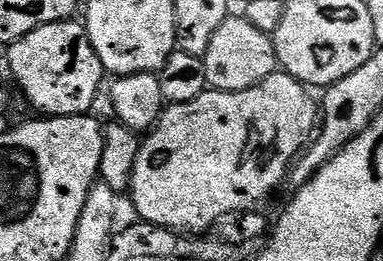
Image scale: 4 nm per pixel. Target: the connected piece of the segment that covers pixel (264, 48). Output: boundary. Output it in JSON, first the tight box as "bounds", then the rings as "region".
{"bounds":[202,16,279,92],"region":[[[227,16],[223,20],[220,28],[216,28],[216,36],[212,36],[212,44],[208,44],[208,52],[202,63],[207,87],[228,92],[252,88],[279,69],[273,37],[260,32],[260,28],[252,28],[244,16]]]}

